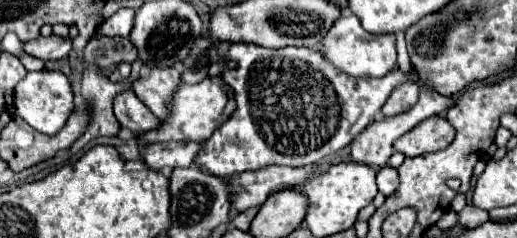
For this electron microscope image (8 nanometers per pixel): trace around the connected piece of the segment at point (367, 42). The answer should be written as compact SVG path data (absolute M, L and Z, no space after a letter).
M342 16L332 30L328 32L328 38L322 42L322 54L340 70L352 76L386 76L396 66L396 36L394 34L370 34L362 28L360 20L352 16Z

